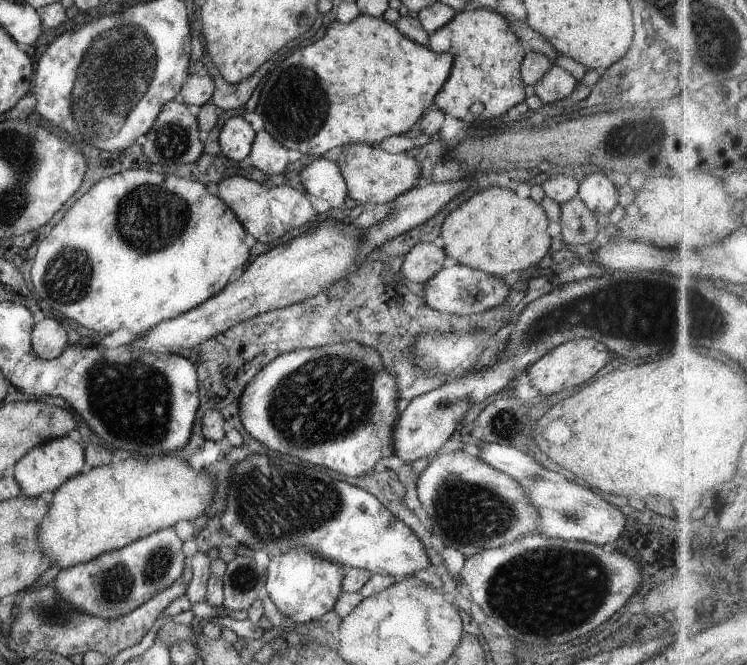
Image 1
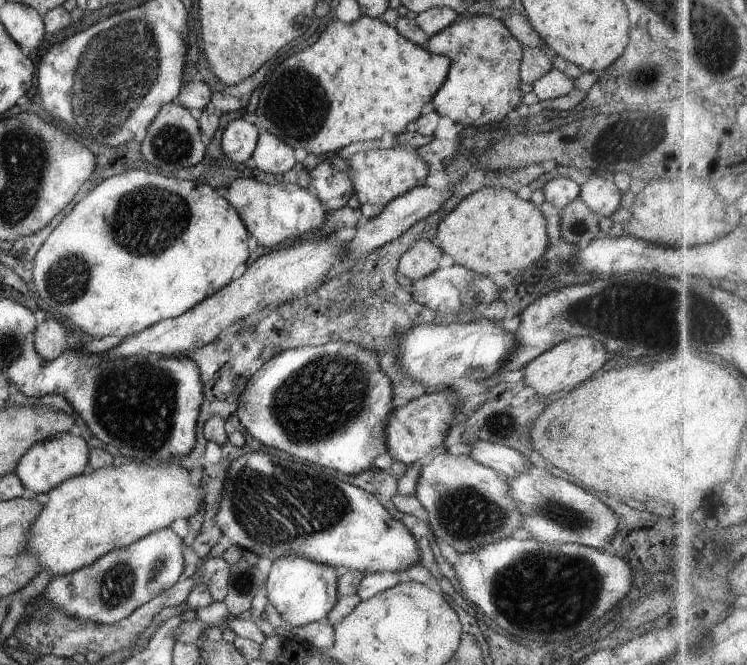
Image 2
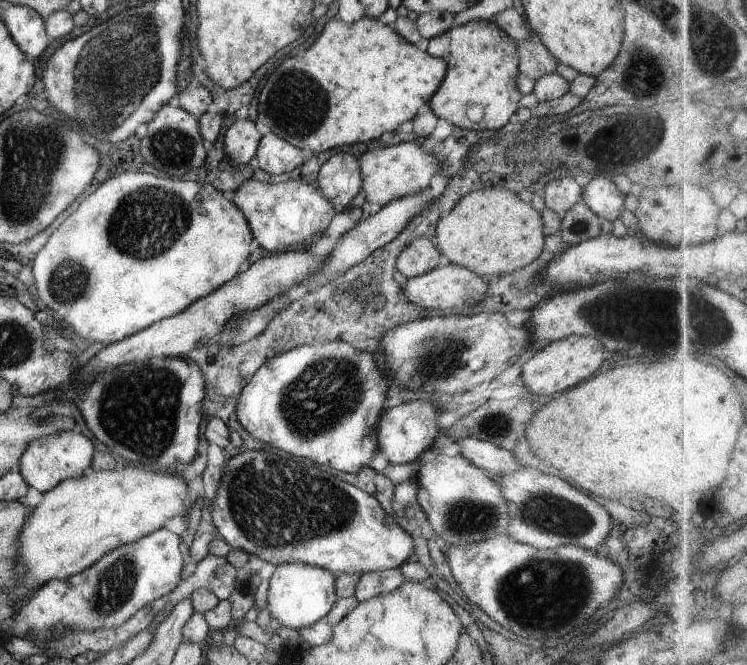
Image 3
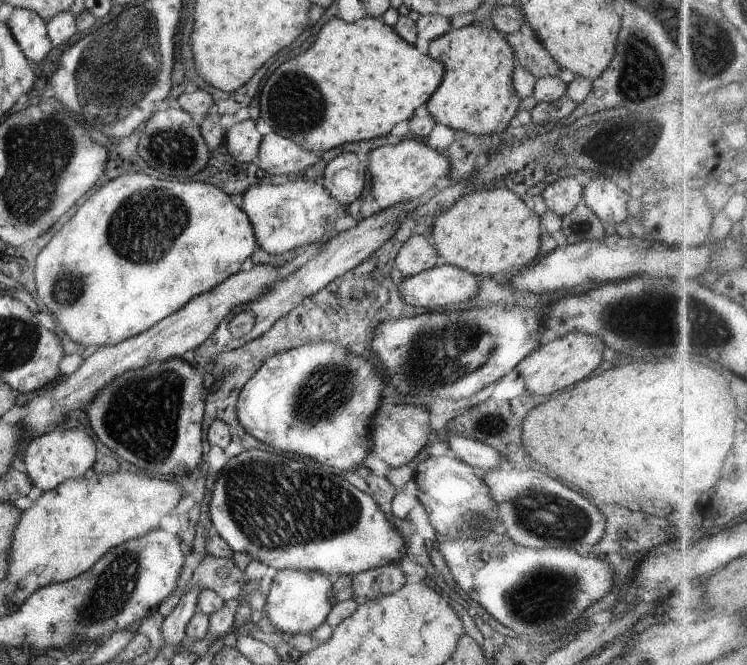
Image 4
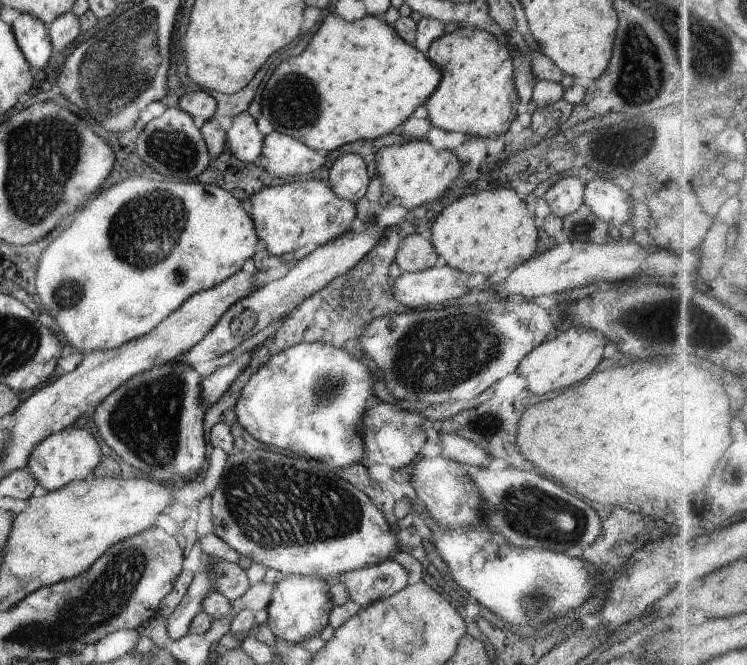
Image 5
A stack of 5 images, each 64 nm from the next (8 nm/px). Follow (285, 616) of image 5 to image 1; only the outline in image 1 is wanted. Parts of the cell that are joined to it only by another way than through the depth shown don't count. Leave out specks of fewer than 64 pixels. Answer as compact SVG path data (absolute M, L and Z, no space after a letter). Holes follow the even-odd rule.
M292 548L288 552L270 557L263 593L269 595L286 618L290 618L294 624L304 624L318 620L334 608L342 593L342 580L344 572L340 564L314 556L308 550Z

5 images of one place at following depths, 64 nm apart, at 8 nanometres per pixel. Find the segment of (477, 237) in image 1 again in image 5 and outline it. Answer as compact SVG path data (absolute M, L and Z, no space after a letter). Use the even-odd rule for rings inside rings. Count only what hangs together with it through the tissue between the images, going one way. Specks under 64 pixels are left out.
M498 188L464 195L446 206L432 223L429 241L448 266L469 276L480 273L490 277L536 256L538 229L524 198L512 189Z

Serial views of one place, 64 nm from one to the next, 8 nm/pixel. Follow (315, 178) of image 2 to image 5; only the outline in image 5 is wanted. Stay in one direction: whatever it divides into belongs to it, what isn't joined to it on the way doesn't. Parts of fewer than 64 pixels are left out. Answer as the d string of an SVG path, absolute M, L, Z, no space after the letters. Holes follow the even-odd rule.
M346 153L333 163L327 181L336 196L356 203L364 196L371 179L363 158L356 153Z

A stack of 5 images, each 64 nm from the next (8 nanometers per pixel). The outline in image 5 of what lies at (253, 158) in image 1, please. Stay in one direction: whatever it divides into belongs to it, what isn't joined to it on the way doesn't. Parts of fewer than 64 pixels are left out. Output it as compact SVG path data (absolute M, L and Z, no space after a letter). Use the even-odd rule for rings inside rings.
M272 131L263 138L260 157L255 163L277 177L310 174L324 166L326 152L310 148L295 138Z

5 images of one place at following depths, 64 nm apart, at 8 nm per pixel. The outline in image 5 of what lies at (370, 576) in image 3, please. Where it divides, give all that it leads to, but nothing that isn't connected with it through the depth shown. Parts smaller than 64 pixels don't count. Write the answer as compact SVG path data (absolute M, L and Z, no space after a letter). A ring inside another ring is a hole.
M393 559L338 575L351 600L358 606L388 598L408 586L410 573Z

